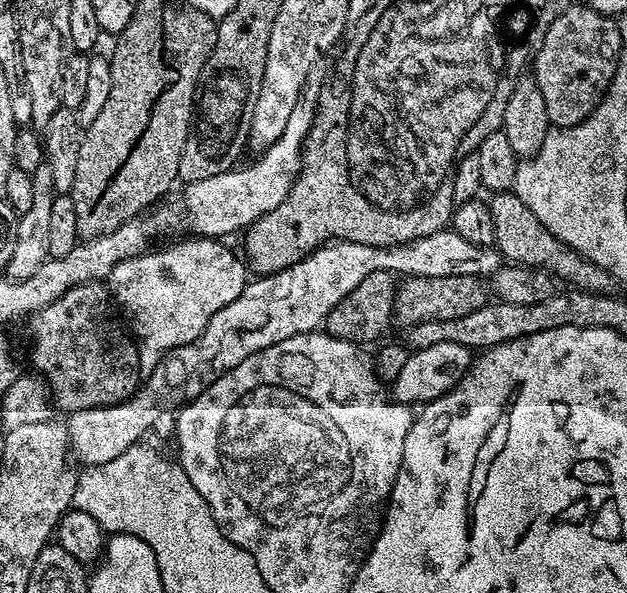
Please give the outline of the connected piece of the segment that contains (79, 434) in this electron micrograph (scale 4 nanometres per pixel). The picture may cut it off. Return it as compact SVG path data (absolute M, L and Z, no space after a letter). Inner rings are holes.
M450 228L439 230L433 235L427 235L421 239L415 239L407 245L371 247L367 244L351 243L342 240L332 241L324 244L318 250L312 250L306 258L301 259L297 264L293 264L284 270L277 270L273 274L265 274L248 281L247 287L233 300L233 304L225 304L213 320L193 340L184 346L173 348L153 368L151 374L146 375L145 381L135 391L134 395L126 402L118 402L112 406L98 406L88 410L77 410L70 415L71 419L66 419L65 425L67 434L71 438L71 452L76 459L83 461L84 467L100 466L115 457L121 456L125 448L134 446L136 442L144 437L143 433L158 420L162 414L178 411L187 405L188 402L205 392L209 384L213 384L221 376L225 376L227 370L237 368L241 360L277 344L281 340L289 340L298 334L310 334L318 331L326 323L329 312L365 280L372 272L387 270L396 276L406 276L407 278L420 278L421 276L493 276L499 271L501 265L501 255L494 246L478 246L469 244L462 236L457 236L457 232Z

